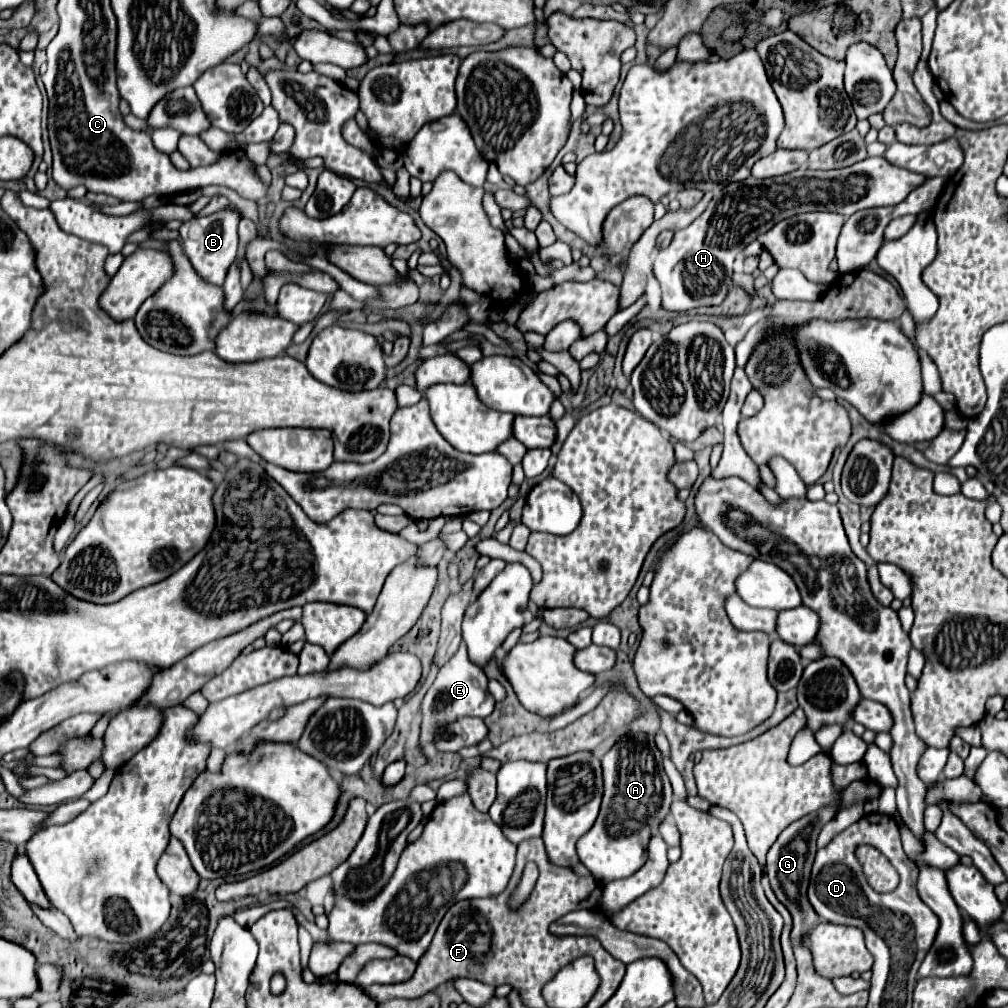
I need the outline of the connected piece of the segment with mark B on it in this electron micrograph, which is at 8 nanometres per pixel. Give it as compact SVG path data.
M219 211L209 217L195 217L181 225L179 233L183 233L183 251L191 261L193 269L197 271L197 275L205 283L219 287L223 285L225 275L237 255L237 243L239 243L237 225L239 225L239 215L233 211Z

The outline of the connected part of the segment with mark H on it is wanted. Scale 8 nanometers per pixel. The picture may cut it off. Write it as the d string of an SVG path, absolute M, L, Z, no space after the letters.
M867 157L853 167L837 171L809 169L793 171L777 179L749 177L741 183L729 183L713 195L707 209L689 227L675 231L667 249L659 251L655 277L661 285L663 309L685 313L697 307L721 305L729 291L737 253L781 219L807 211L833 211L851 217L861 209L897 205L925 179L925 175L891 165L883 157Z

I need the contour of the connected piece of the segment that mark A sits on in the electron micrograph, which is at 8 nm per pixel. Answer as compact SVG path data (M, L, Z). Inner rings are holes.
M627 733L601 759L603 801L595 825L577 841L579 861L597 881L615 881L633 875L647 859L649 835L669 815L673 799L661 753L653 739L641 733Z

